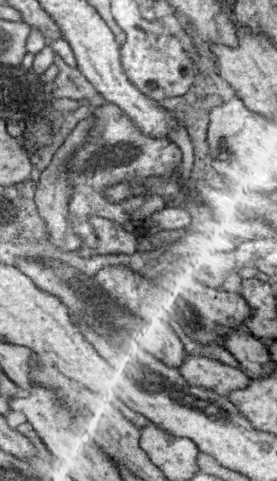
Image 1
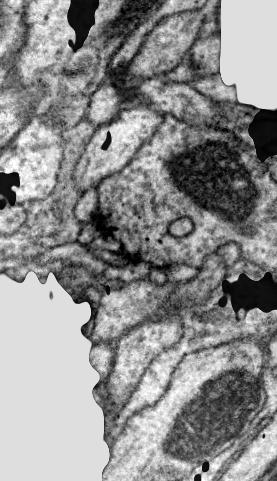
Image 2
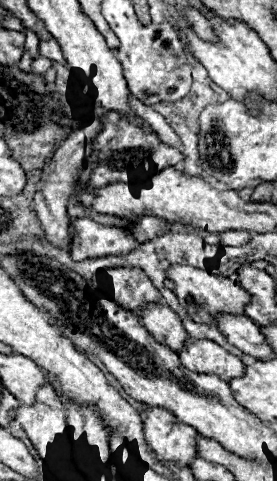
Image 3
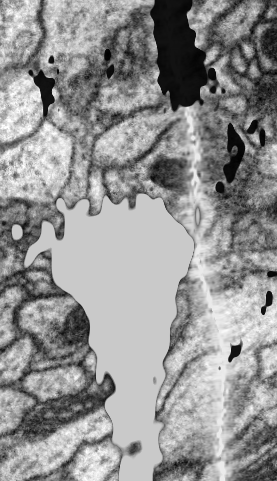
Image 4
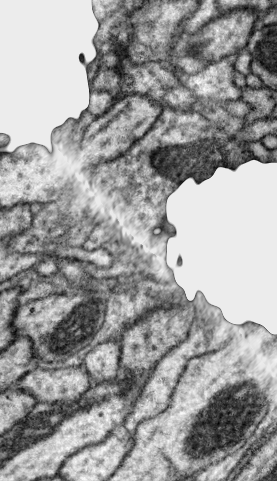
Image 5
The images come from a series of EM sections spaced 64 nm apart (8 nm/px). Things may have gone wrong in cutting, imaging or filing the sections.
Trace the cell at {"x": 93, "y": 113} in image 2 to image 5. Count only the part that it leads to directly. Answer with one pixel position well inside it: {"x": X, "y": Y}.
{"x": 98, "y": 101}

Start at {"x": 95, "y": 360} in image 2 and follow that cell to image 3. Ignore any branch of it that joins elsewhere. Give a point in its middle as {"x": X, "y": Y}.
{"x": 164, "y": 324}

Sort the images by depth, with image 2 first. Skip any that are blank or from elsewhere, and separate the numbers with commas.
2, 5, 4, 1, 3

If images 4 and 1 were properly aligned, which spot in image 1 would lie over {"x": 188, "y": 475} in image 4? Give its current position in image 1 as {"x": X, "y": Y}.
{"x": 82, "y": 472}

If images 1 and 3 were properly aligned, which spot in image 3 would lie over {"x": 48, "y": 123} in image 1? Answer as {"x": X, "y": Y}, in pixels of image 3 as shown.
{"x": 43, "y": 131}

